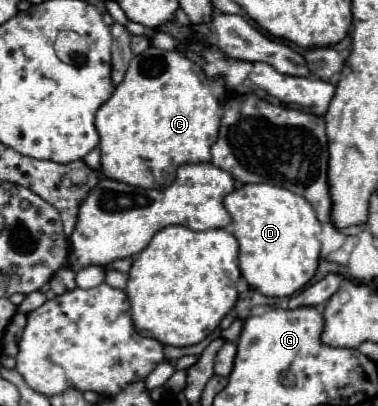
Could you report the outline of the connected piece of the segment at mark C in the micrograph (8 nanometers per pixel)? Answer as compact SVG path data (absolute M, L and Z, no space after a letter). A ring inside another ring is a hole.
M149 47L131 59L125 79L95 115L101 137L101 173L135 187L169 187L179 165L211 159L219 121L221 105L211 93L207 75L177 51Z

